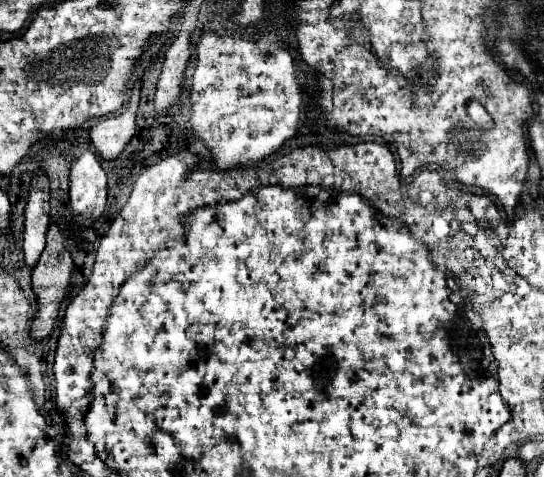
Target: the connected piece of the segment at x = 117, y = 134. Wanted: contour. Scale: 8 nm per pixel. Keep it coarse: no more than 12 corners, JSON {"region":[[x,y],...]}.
{"region":[[138,94],[120,114],[100,118],[90,140],[116,160],[134,138]]}

